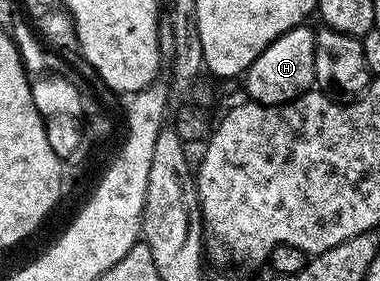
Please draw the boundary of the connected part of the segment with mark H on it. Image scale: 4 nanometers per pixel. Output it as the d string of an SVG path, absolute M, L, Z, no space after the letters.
M308 24L297 25L291 31L287 31L283 35L279 35L279 39L275 39L270 43L263 55L259 55L259 59L255 59L255 63L251 63L251 67L245 70L243 74L243 82L245 81L245 89L248 100L258 101L261 105L282 105L288 101L295 100L296 97L302 97L304 93L310 92L314 88L317 76L315 75L315 39L316 32Z

